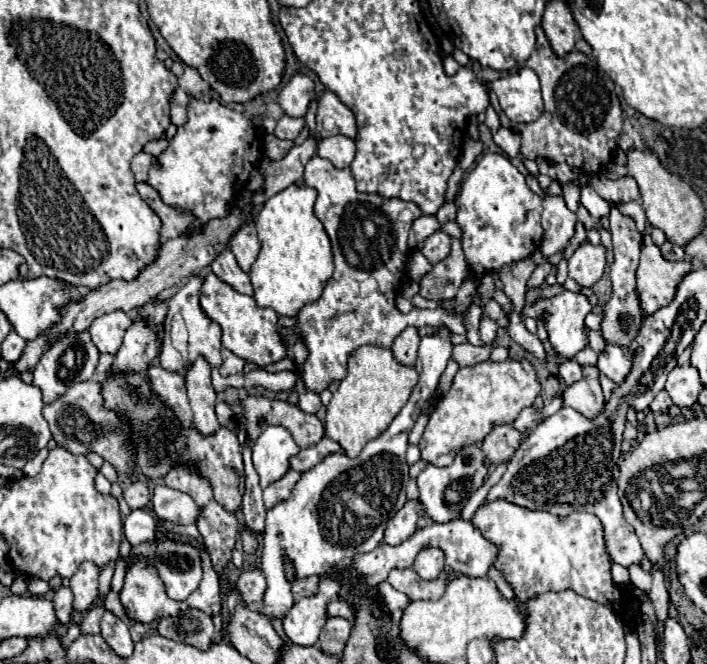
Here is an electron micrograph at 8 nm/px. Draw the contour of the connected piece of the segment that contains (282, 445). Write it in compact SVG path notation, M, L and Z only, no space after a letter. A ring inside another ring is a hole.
M268 427L252 445L252 463L260 475L260 487L264 489L280 479L290 467L290 457L298 451L300 447L296 447L286 427Z

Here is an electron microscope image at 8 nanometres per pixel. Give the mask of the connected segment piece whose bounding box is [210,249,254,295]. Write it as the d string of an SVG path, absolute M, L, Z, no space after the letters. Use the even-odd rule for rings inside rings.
M228 249L218 255L216 263L212 263L210 269L212 269L214 275L218 275L222 281L226 281L230 287L234 287L238 293L244 293L244 295L252 295L254 293L248 273L244 273L238 267L236 257Z

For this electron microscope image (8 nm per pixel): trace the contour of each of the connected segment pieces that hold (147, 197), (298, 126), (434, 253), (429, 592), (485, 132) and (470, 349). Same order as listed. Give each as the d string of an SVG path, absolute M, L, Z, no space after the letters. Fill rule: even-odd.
M136 183L136 187L140 191L140 197L144 201L148 201L150 207L156 211L156 215L162 219L162 237L160 237L160 243L168 241L170 237L176 237L176 235L184 233L190 227L194 217L188 211L172 207L172 205L166 205L160 199L158 191L152 185L148 185L148 183Z
M282 115L280 121L278 121L278 125L276 125L274 135L276 135L278 139L296 139L304 125L306 125L304 119L294 119L294 117Z
M438 229L432 237L426 239L426 243L422 247L422 253L430 259L430 263L438 263L440 259L444 259L448 255L450 241L452 241L452 237L448 233L444 233L444 231Z
M392 569L386 581L392 587L396 587L398 591L402 591L404 595L408 595L408 599L412 599L412 601L418 601L418 599L428 601L428 599L438 599L444 593L444 587L446 587L450 573L452 571L446 569L440 573L438 579L424 581L416 575L414 569Z
M480 125L478 129L480 129L480 141L482 141L482 145L484 145L486 149L494 151L494 153L500 153L502 149L492 141L492 133L490 133L490 129L488 129L486 125Z
M462 343L462 345L454 345L452 349L452 359L460 365L476 365L482 361L488 361L488 355L492 351L492 345L484 345L484 347L474 347L470 343Z

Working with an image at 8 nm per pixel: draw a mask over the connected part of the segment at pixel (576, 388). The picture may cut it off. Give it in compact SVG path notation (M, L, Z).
M582 367L592 375L592 379L582 379L570 387L566 387L564 405L580 411L588 419L596 419L604 411L604 397L598 381L598 369L596 367Z

